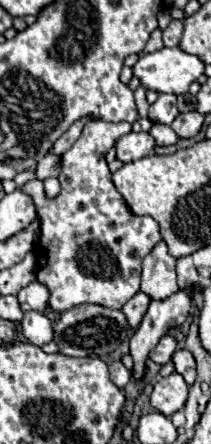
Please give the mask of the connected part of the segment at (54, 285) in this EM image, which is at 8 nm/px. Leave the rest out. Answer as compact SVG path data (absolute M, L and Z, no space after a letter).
M88 122L74 146L62 154L62 170L58 176L62 192L58 196L46 196L40 180L32 180L18 186L24 194L32 196L40 218L40 240L36 250L38 280L48 288L48 306L54 312L66 312L80 304L100 304L104 308L120 310L140 290L140 264L144 256L148 256L148 252L152 252L152 248L160 242L158 222L150 216L134 216L128 210L110 180L110 170L104 158L104 154L116 144L116 140L122 134L128 134L130 130L132 126L128 122Z

